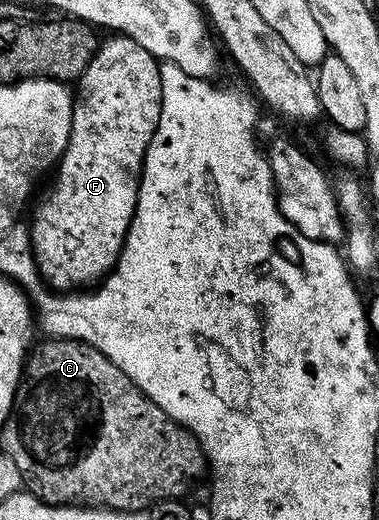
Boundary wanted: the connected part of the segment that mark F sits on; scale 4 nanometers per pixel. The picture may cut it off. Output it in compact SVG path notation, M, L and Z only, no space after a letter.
M107 37L98 44L97 54L79 78L81 90L75 93L69 142L56 166L57 178L49 194L38 203L29 225L29 243L33 246L37 269L46 285L54 291L77 291L112 273L125 245L133 214L137 211L141 165L145 162L145 152L161 114L161 65L157 58L129 37Z

